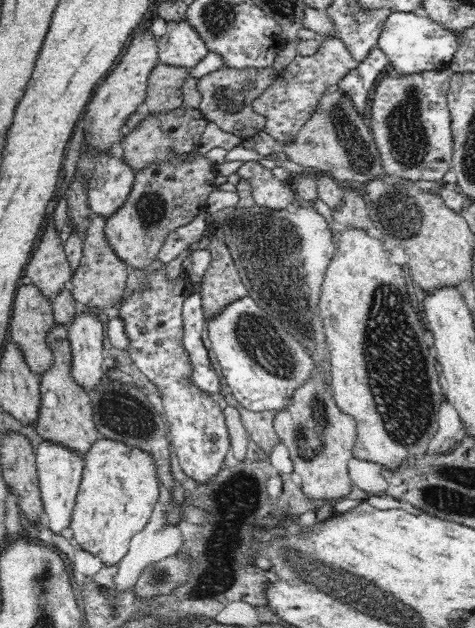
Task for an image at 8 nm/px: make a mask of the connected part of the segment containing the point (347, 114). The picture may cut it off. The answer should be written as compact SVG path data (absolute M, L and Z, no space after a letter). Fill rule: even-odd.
M336 84L327 87L319 99L311 119L303 125L293 143L283 148L265 131L260 130L254 135L256 151L270 157L284 151L287 159L294 164L303 168L315 168L320 173L328 174L338 182L355 188L361 189L365 183L375 182L382 175L381 156L370 127L365 125L351 98Z

